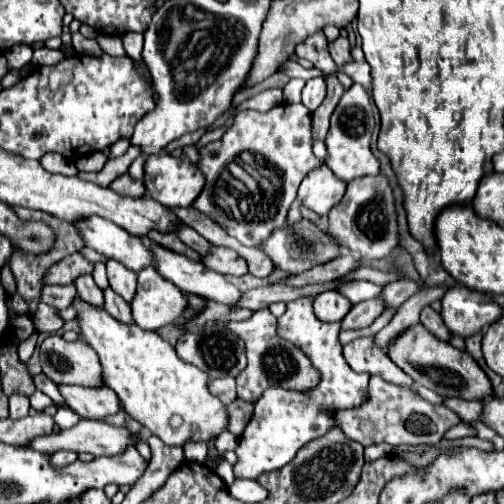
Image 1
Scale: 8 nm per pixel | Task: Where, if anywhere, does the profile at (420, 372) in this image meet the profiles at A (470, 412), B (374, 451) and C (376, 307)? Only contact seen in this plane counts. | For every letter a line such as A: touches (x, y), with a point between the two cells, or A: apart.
A: touches (464, 398)
B: apart
C: apart

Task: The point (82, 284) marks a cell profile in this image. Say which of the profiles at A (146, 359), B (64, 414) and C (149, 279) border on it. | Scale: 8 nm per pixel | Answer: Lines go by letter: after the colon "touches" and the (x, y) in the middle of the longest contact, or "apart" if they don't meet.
A: touches (88, 305)
B: apart
C: apart

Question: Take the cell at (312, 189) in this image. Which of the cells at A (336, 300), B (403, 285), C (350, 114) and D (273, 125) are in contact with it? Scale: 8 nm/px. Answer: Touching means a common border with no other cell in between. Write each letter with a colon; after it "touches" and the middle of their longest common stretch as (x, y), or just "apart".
A: apart
B: apart
C: touches (335, 174)
D: touches (303, 179)

